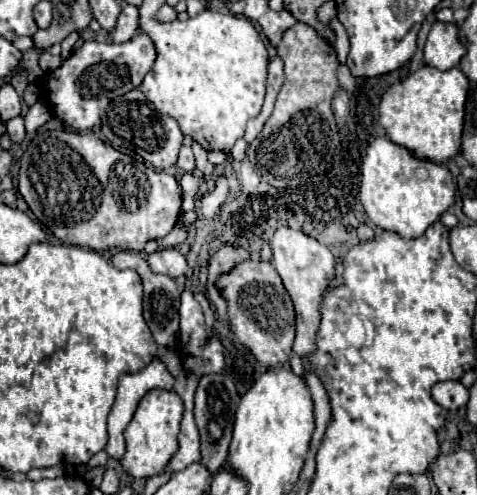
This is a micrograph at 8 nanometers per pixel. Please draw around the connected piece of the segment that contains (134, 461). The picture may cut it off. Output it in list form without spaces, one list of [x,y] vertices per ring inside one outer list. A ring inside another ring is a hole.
[[[151,390],[141,398],[133,420],[125,428],[127,452],[121,460],[121,466],[133,478],[151,478],[167,468],[169,460],[179,448],[177,434],[179,434],[181,416],[183,416],[183,402],[173,390]]]

